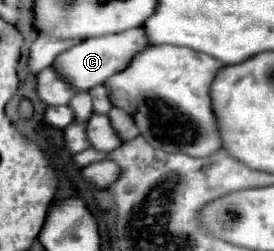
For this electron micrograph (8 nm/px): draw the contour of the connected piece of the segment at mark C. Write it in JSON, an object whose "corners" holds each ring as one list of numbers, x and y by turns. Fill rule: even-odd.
{"corners":[[144,27,128,29,124,33,110,33,104,37,92,37,92,39,82,41,80,45,68,49,66,53,62,53,54,61,52,67,56,67,58,73,66,81,72,81,72,85,76,85,76,89,86,91,96,85,104,85,108,81,108,77,124,71,132,63,132,57,136,57,136,53,140,53,140,49,148,49,148,45,150,45,150,41,148,41,148,35,144,33]]}

